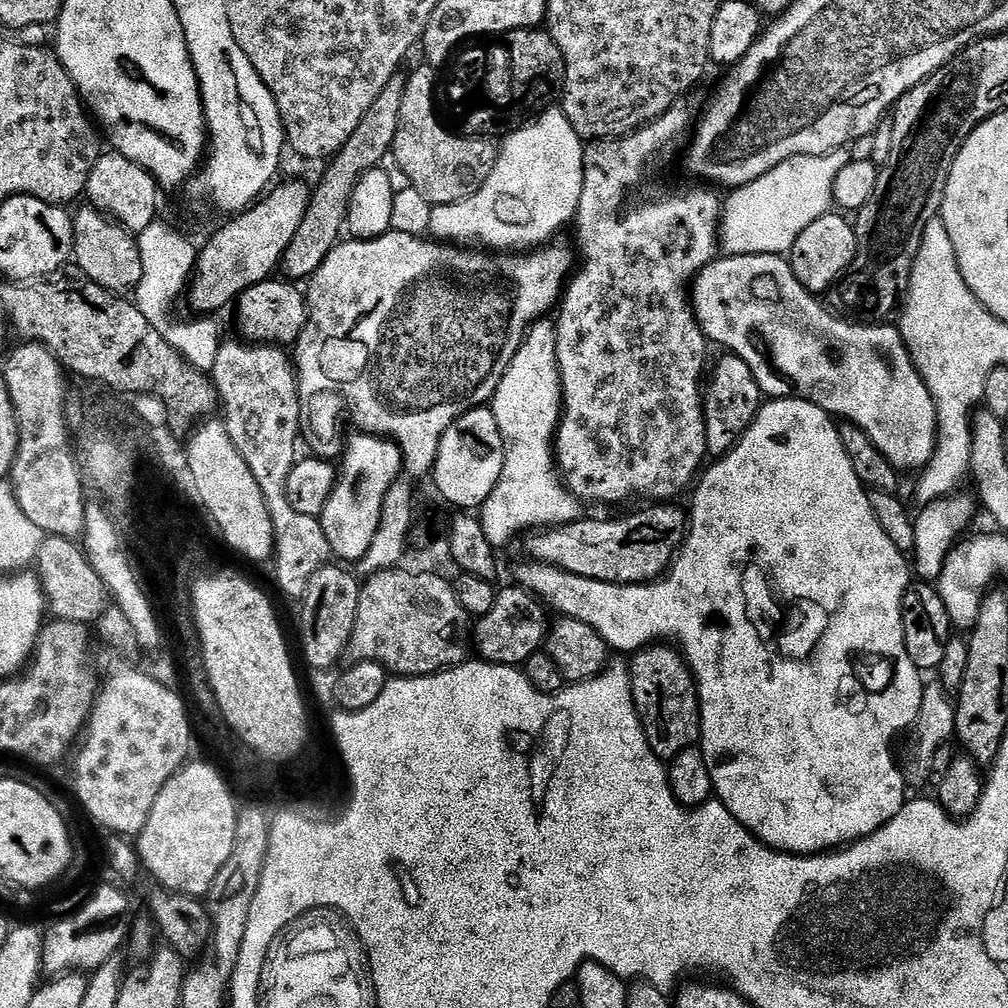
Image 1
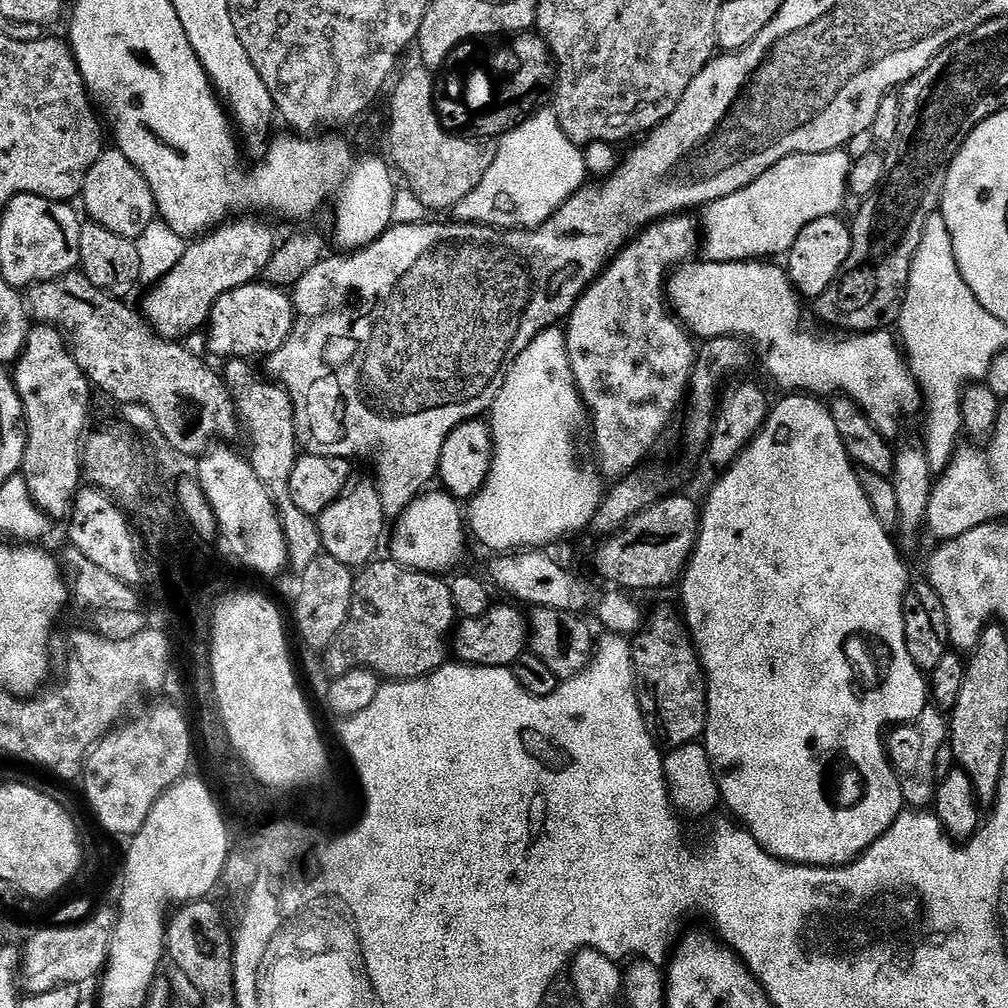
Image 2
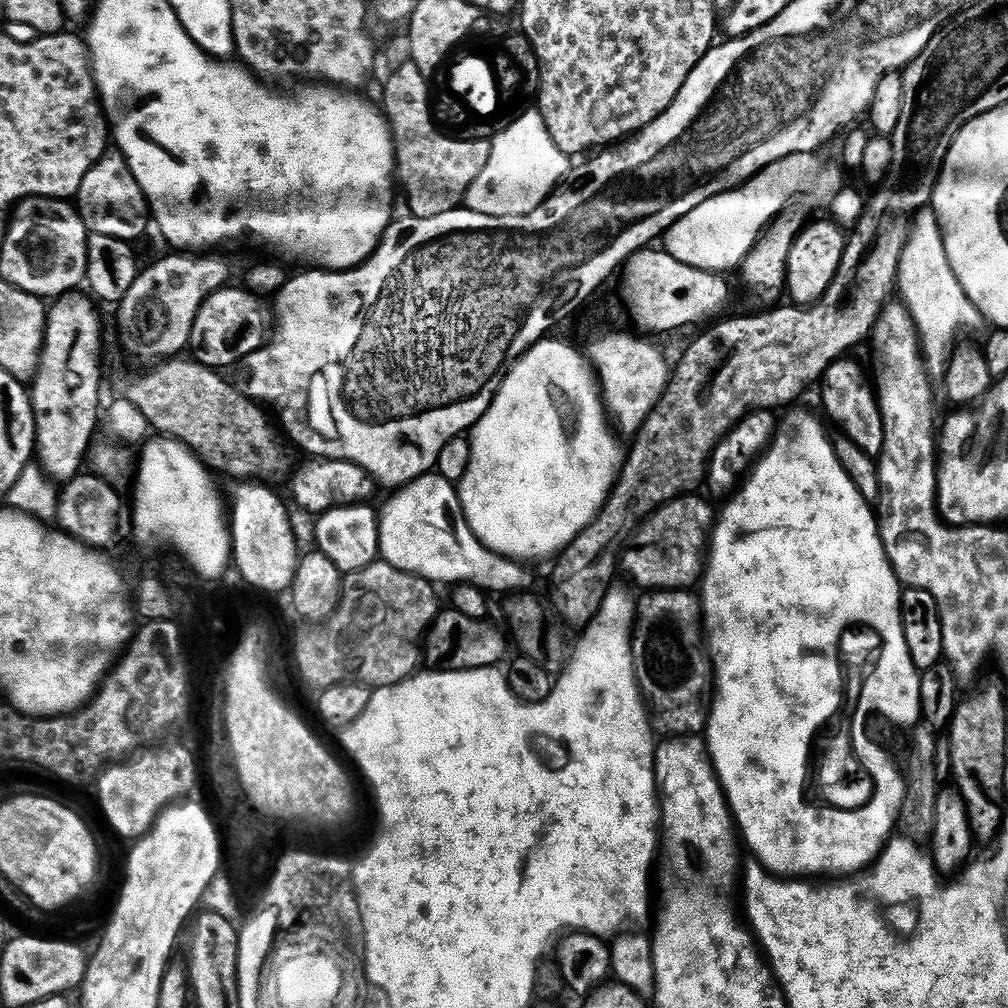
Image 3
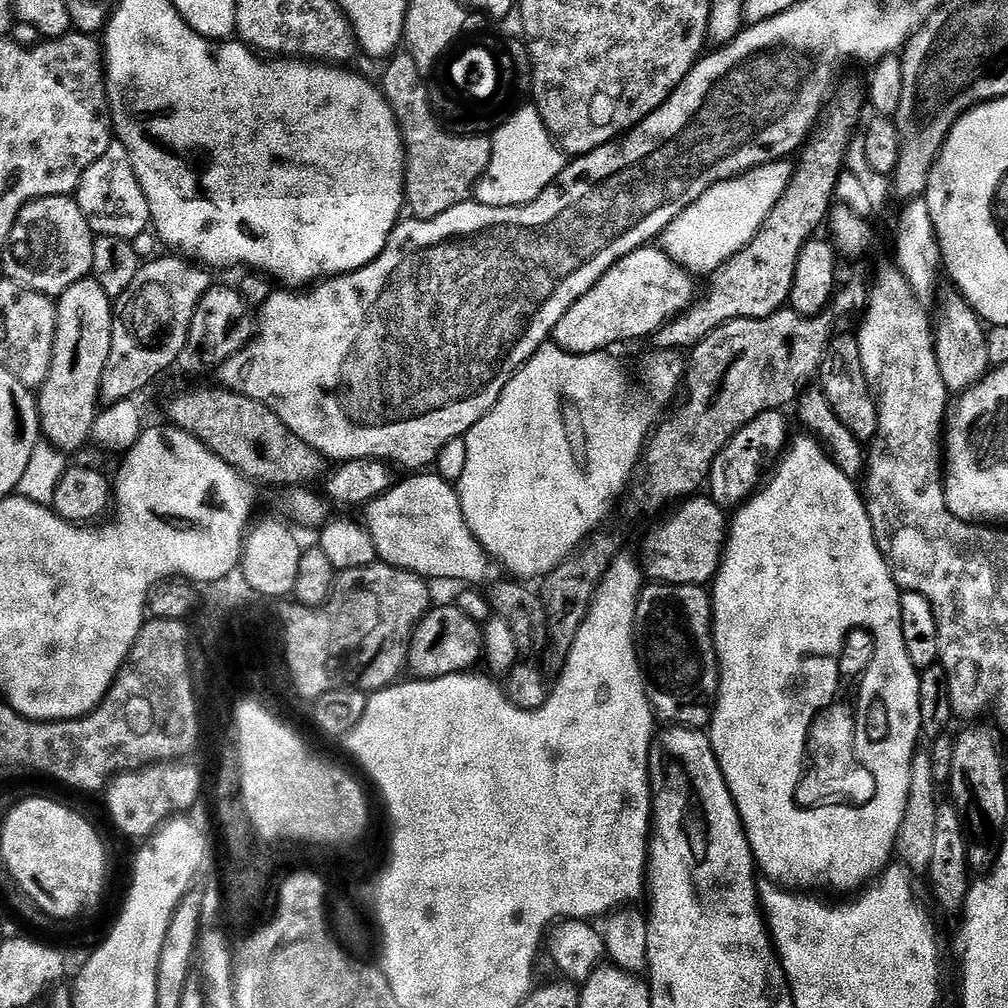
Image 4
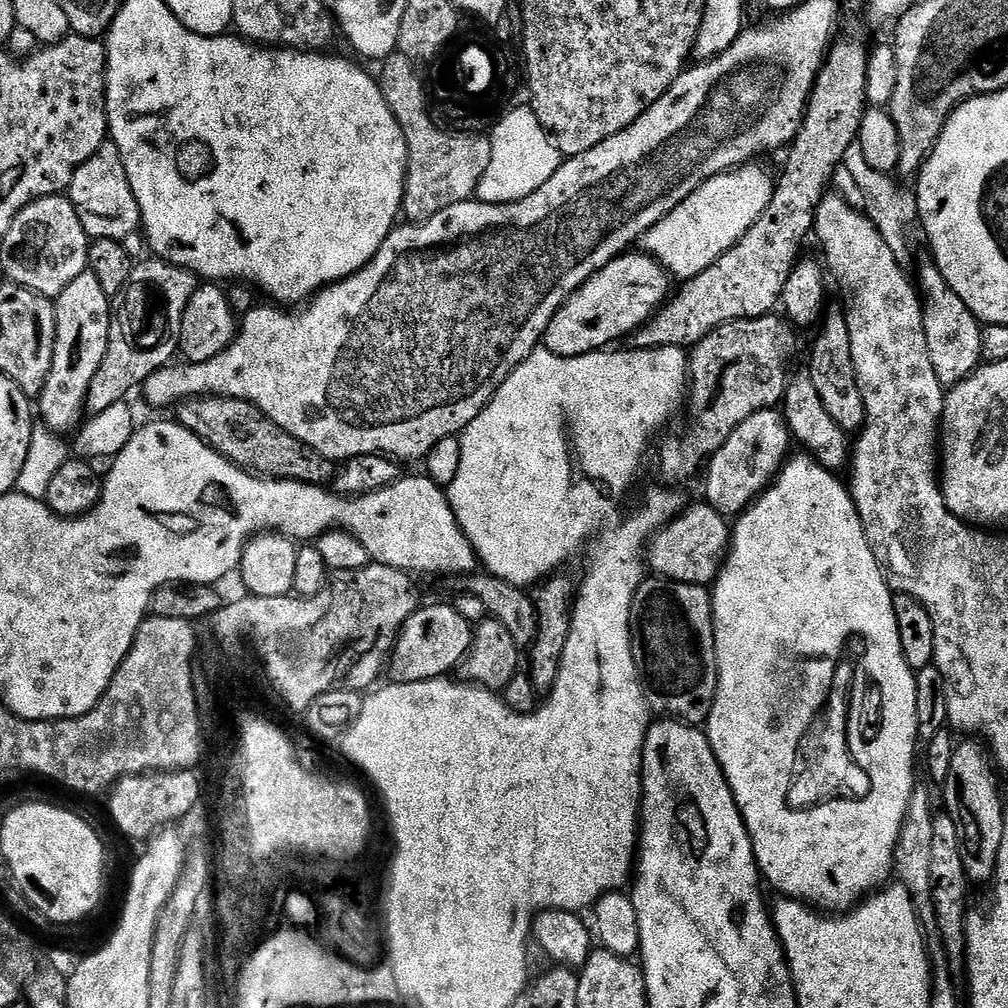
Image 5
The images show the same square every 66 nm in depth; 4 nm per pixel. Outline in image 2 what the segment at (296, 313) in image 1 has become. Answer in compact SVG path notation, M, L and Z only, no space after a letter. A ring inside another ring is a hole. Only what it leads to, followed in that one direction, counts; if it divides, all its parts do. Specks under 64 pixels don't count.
M263 282L243 284L214 302L206 325L207 351L228 360L270 357L286 346L286 338L290 338L295 321L292 298L285 289Z

